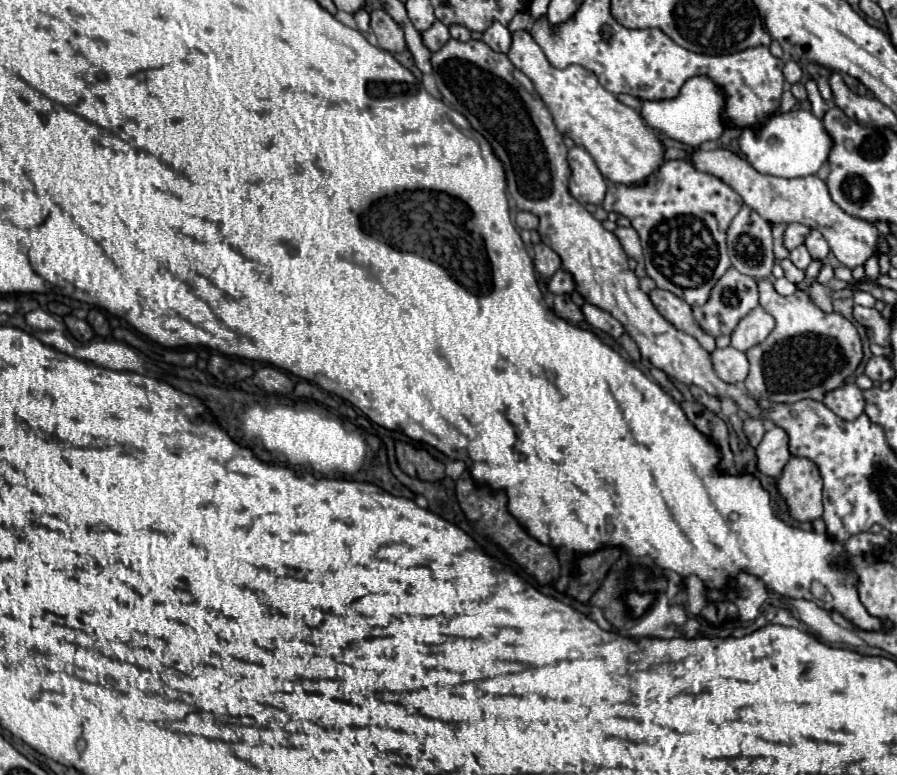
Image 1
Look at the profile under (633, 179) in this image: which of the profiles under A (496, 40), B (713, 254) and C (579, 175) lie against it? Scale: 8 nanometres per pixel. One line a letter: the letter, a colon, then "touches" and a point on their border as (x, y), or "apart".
A: touches (511, 43)
B: touches (639, 185)
C: touches (593, 161)

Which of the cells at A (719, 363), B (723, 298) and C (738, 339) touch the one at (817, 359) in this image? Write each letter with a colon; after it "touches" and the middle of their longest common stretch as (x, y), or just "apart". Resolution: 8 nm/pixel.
A: touches (749, 368)
B: touches (758, 291)
C: touches (769, 332)

